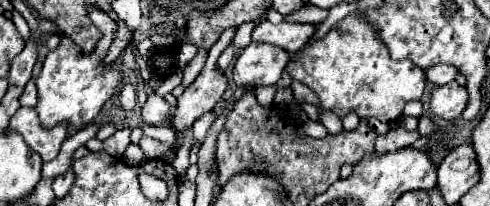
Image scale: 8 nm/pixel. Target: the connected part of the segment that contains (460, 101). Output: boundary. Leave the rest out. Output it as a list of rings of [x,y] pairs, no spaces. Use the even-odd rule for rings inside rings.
[[[458,82],[438,86],[432,92],[430,108],[432,108],[432,114],[438,118],[456,120],[466,106],[468,106],[468,90]]]

